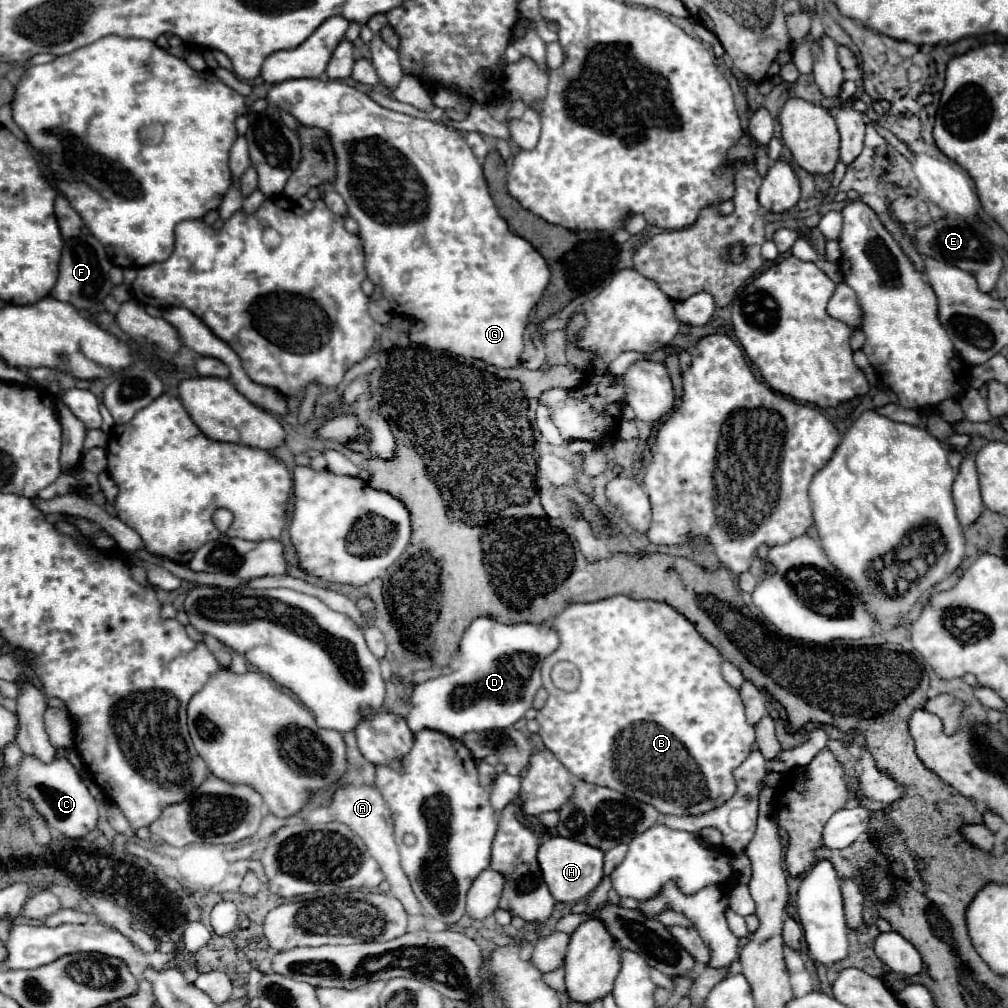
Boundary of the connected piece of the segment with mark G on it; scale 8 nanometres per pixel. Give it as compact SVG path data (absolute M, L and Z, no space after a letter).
M314 78L286 80L280 84L274 84L268 90L266 102L278 110L290 112L302 126L318 126L330 136L330 142L334 146L334 156L336 156L336 178L334 178L332 186L344 198L346 206L348 206L348 214L352 218L356 218L356 222L358 222L360 238L364 240L366 274L372 280L372 284L382 288L384 298L390 302L390 308L396 314L410 316L410 318L420 320L424 324L424 328L418 332L418 338L426 340L422 344L428 348L434 348L434 350L446 350L446 352L456 354L456 356L484 360L486 364L492 364L498 368L518 366L522 350L524 350L524 330L528 324L528 316L530 316L532 308L536 306L536 302L542 298L544 288L548 286L550 268L548 268L546 260L540 256L540 252L528 240L514 234L508 228L506 220L498 214L494 200L488 192L488 184L486 184L486 178L482 174L482 166L480 166L478 158L472 154L464 136L460 136L460 132L456 132L454 128L450 128L442 122L432 122L426 118L416 118L416 116L408 116L402 112L388 110L388 108L376 104L368 94L364 94L364 92L356 90L354 86L348 86L340 80L320 80L320 78L316 78L316 80Z

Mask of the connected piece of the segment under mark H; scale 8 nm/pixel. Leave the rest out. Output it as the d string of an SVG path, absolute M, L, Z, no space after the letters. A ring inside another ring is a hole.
M546 836L538 850L538 864L550 894L558 902L580 902L604 878L604 852L582 842L574 842L572 838Z

